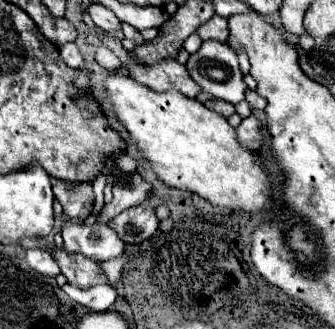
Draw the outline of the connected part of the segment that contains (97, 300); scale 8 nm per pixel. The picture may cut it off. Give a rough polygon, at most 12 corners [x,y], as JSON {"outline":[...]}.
{"outline":[[72,284],[62,290],[92,312],[106,312],[116,290],[106,284],[80,290]]}

